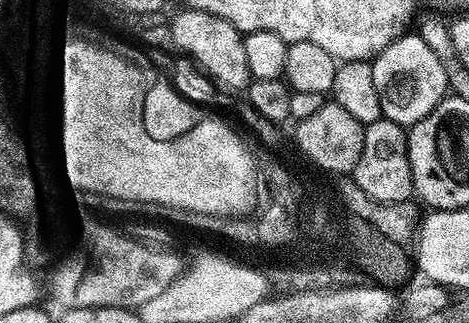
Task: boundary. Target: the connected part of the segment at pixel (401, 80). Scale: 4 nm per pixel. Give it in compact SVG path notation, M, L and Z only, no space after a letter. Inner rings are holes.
M404 35L374 58L374 78L382 97L384 118L404 127L425 119L448 96L447 65L421 35Z

